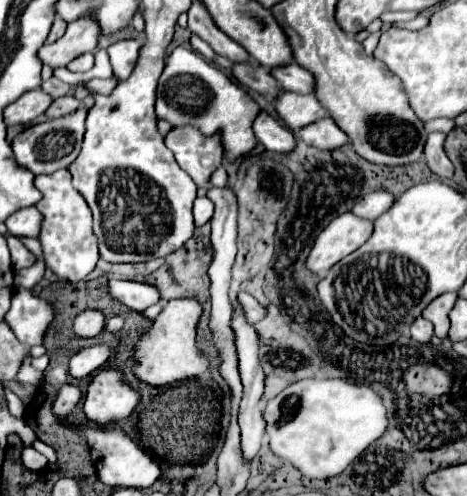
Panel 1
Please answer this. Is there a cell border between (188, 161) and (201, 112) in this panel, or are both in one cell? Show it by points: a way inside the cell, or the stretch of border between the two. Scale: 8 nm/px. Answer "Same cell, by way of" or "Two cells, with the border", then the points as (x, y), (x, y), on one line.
Two cells, with the border (172, 128), (178, 129), (191, 126), (194, 130), (199, 130), (206, 138), (213, 138), (215, 135), (218, 135), (222, 145), (220, 159)

